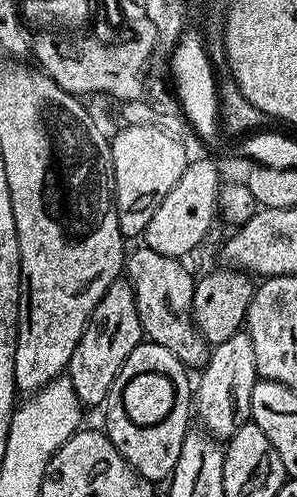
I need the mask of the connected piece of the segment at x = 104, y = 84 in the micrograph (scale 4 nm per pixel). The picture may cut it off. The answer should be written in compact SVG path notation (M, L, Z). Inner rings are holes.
M42 38L38 42L38 56L34 61L37 68L49 75L64 91L75 95L107 93L108 96L115 97L115 102L121 103L143 100L142 92L147 85L144 78L147 76L151 51L150 39L111 50L111 54L107 54L106 49L92 41L71 43L68 39Z

